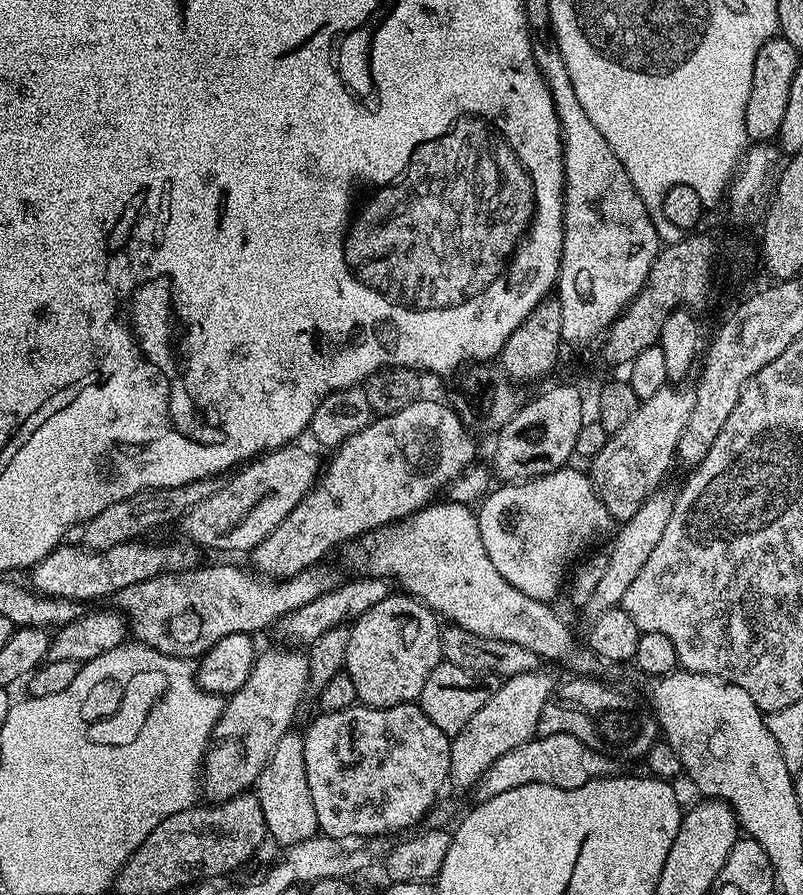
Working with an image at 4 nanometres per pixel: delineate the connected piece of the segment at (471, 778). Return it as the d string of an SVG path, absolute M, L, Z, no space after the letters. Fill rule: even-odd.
M544 670L507 677L490 702L486 702L486 706L482 706L466 726L462 726L458 735L451 737L449 781L460 788L475 789L482 774L486 774L486 770L506 754L506 750L514 750L514 746L522 746L522 742L536 735L542 706L546 706L553 696L552 680Z

